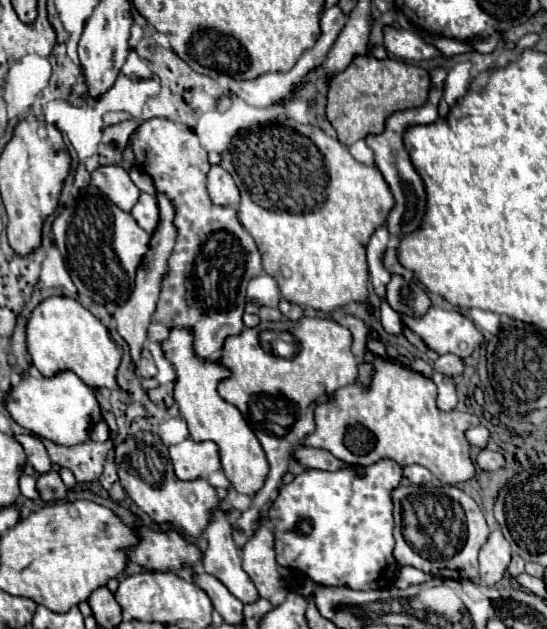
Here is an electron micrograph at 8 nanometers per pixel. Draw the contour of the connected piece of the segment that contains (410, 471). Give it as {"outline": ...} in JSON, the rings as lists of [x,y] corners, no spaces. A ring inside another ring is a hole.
{"outline":[[[419,464],[405,466],[405,468],[403,468],[403,476],[405,476],[411,484],[417,484],[417,486],[423,486],[423,484],[431,482],[431,478],[433,478],[433,474],[431,474],[427,468],[419,466]]]}

